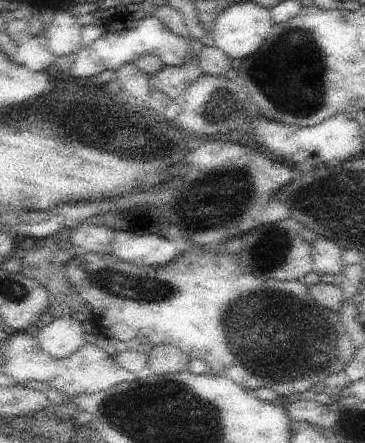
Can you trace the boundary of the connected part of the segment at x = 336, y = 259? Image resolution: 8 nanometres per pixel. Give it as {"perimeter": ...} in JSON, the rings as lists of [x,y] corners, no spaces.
{"perimeter":[[[317,236],[313,244],[313,258],[315,263],[315,272],[322,274],[341,274],[345,270],[348,262],[347,254],[331,240]]]}

